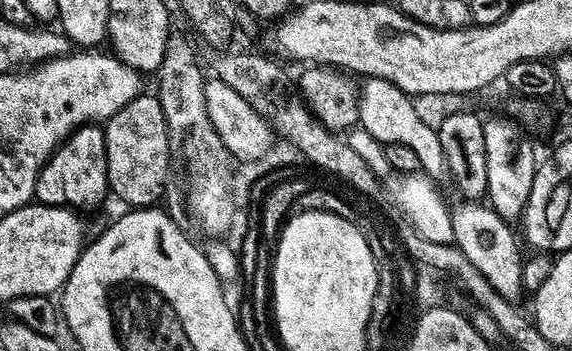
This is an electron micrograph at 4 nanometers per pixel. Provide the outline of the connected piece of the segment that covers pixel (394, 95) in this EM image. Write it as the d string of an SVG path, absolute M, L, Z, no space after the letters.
M370 77L364 80L358 97L360 99L360 128L365 129L384 145L401 144L410 147L419 158L420 170L438 184L448 184L452 177L443 154L443 145L439 142L437 129L430 126L417 111L410 94L395 87L389 80L381 77Z

